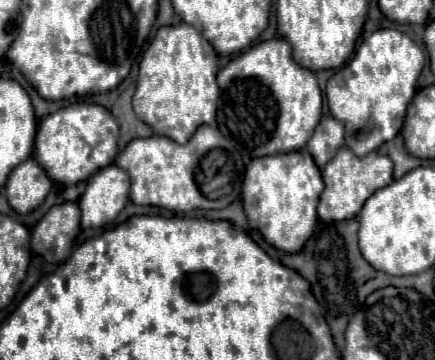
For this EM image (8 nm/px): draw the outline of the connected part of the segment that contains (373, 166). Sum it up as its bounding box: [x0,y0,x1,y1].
[317,148,393,222]

